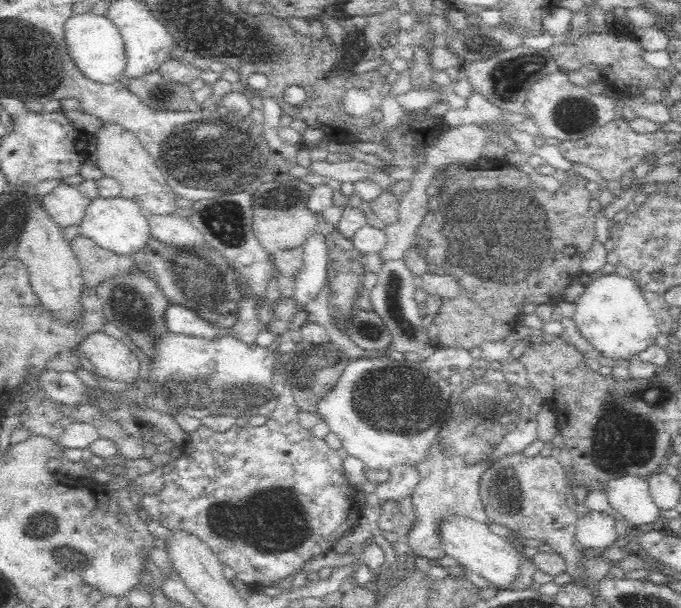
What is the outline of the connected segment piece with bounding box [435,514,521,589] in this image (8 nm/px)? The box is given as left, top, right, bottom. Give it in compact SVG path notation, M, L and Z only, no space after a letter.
M454 514L437 519L435 534L440 540L445 555L454 557L460 566L469 569L488 580L493 586L508 589L516 578L521 561L516 545L490 531L488 524L480 523L464 515Z

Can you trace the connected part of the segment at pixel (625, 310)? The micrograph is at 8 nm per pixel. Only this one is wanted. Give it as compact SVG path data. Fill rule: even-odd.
M614 272L607 275L601 274L594 282L590 282L582 296L576 300L573 319L581 335L588 340L604 358L612 358L612 360L630 358L630 356L634 356L634 354L640 354L640 352L646 350L648 346L657 344L656 336L658 336L659 333L657 318L654 316L652 310L650 310L646 299L644 299L643 292L631 276L623 277Z

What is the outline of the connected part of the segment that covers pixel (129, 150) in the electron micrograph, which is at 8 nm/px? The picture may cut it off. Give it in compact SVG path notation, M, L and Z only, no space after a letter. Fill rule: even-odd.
M103 122L92 134L96 140L97 166L104 176L116 179L121 186L121 197L135 201L139 206L146 205L156 214L172 214L177 208L174 191L170 190L165 175L158 169L156 161L142 147L138 138L120 124Z

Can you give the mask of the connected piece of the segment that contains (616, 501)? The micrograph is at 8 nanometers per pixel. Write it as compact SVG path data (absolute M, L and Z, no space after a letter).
M628 474L610 480L604 488L610 507L630 529L654 523L660 517L646 478Z

